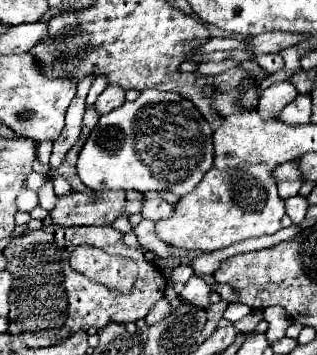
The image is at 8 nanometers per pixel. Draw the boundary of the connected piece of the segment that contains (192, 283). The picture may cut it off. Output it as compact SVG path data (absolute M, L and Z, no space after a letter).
M193 275L193 277L185 283L185 289L179 293L179 299L187 301L189 305L197 305L197 307L207 309L207 307L211 305L209 295L211 295L211 287L209 287L201 277Z

